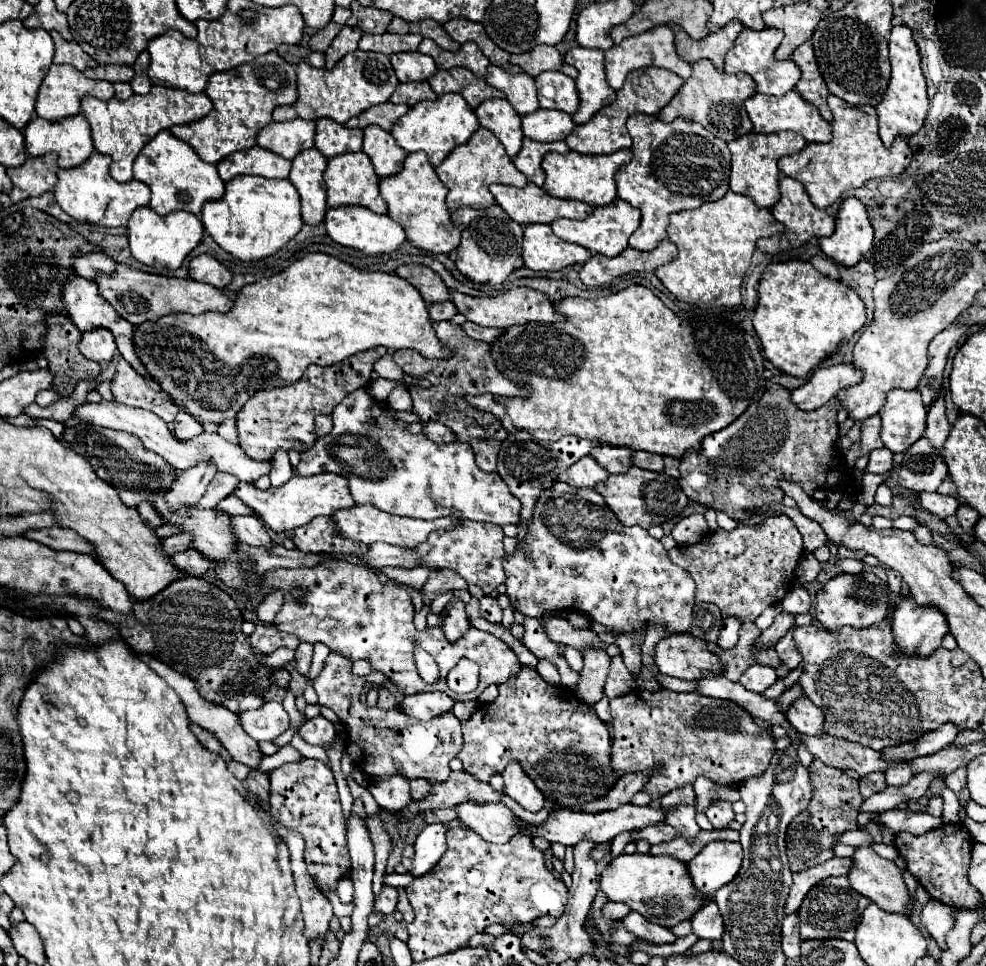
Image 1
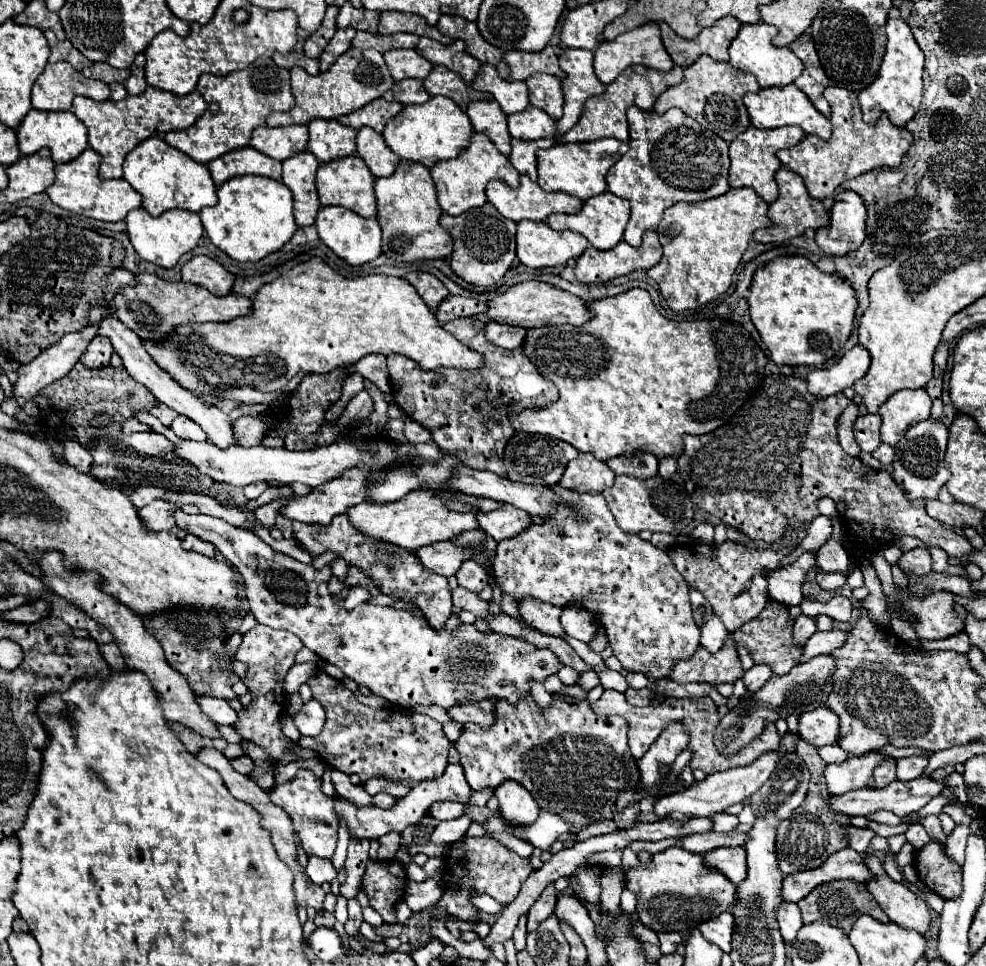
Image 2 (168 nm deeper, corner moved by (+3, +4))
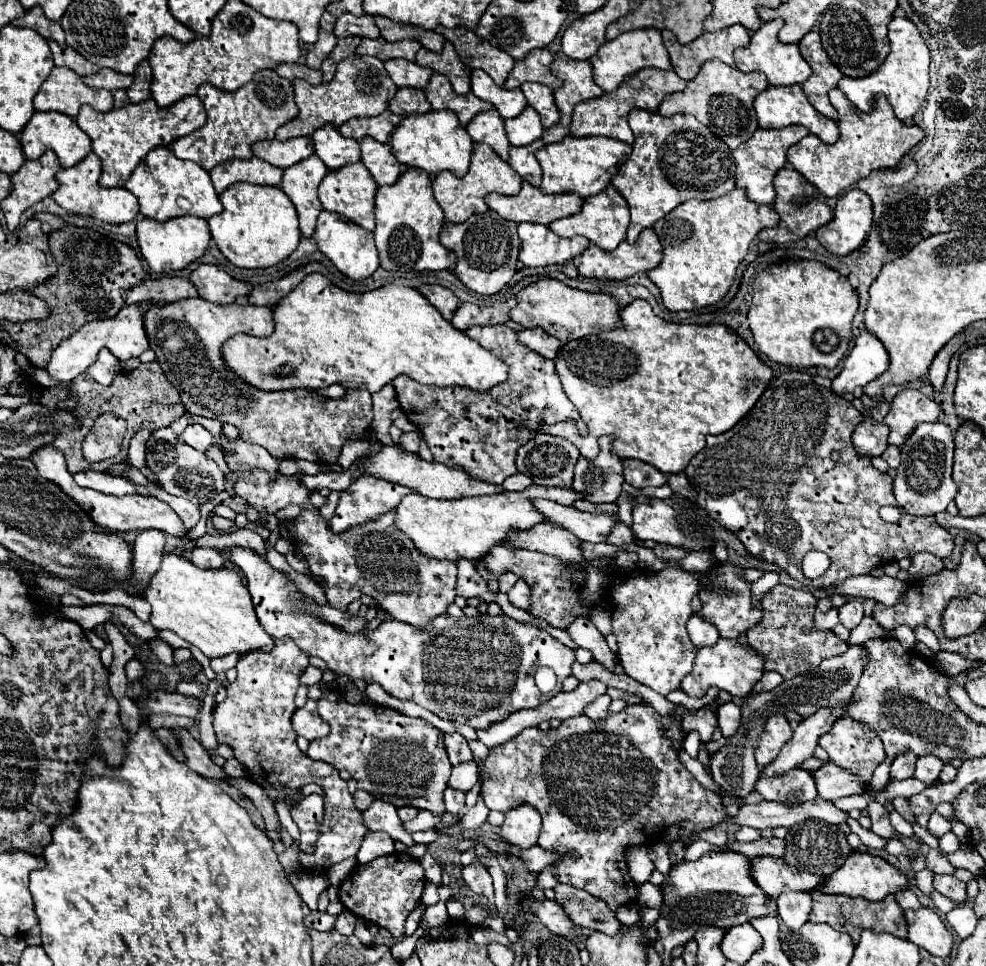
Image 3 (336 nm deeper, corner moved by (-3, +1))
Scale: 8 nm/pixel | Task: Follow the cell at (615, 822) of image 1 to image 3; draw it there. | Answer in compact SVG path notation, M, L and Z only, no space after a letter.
M842 704L836 710L822 708L816 714L804 718L800 722L800 726L794 730L794 736L780 750L778 758L774 762L770 762L770 766L764 766L762 772L760 772L760 776L774 778L774 776L786 774L788 770L794 770L802 762L806 762L808 758L812 758L814 748L818 746L818 738L822 734L826 734L826 730L830 730L830 726L834 724L836 718L846 716L846 712L844 712L846 708L848 708L848 704Z

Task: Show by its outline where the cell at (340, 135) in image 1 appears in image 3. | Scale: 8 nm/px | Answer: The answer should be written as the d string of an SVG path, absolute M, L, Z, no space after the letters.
M322 126L312 134L316 156L328 166L328 170L338 170L346 164L360 160L360 144L352 138L344 138L336 126Z

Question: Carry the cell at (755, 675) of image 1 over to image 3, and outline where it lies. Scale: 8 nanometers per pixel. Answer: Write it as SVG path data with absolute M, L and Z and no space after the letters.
M764 672L764 676L754 684L754 692L762 692L762 690L774 690L784 678L778 672Z

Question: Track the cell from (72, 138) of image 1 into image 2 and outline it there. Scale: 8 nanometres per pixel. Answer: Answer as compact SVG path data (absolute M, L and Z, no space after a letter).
M30 109L28 115L24 117L24 121L20 123L16 135L18 135L18 147L20 147L22 155L32 155L38 149L48 147L52 151L54 163L68 163L68 161L76 159L88 147L86 127L84 127L84 123L80 123L80 119L76 119L76 115L72 111Z

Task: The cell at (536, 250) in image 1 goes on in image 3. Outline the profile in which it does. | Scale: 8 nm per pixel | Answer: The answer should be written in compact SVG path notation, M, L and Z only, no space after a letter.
M518 224L518 236L522 240L520 246L520 262L524 266L550 266L550 264L564 264L568 260L574 260L588 248L588 240L582 236L574 238L560 238L556 236L546 224Z

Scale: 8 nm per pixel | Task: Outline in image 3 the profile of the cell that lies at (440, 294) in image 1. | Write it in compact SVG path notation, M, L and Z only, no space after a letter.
M422 284L418 290L430 300L430 304L432 304L446 320L452 318L454 310L458 308L458 298L454 296L452 290L442 288L442 286L438 286L438 284Z

